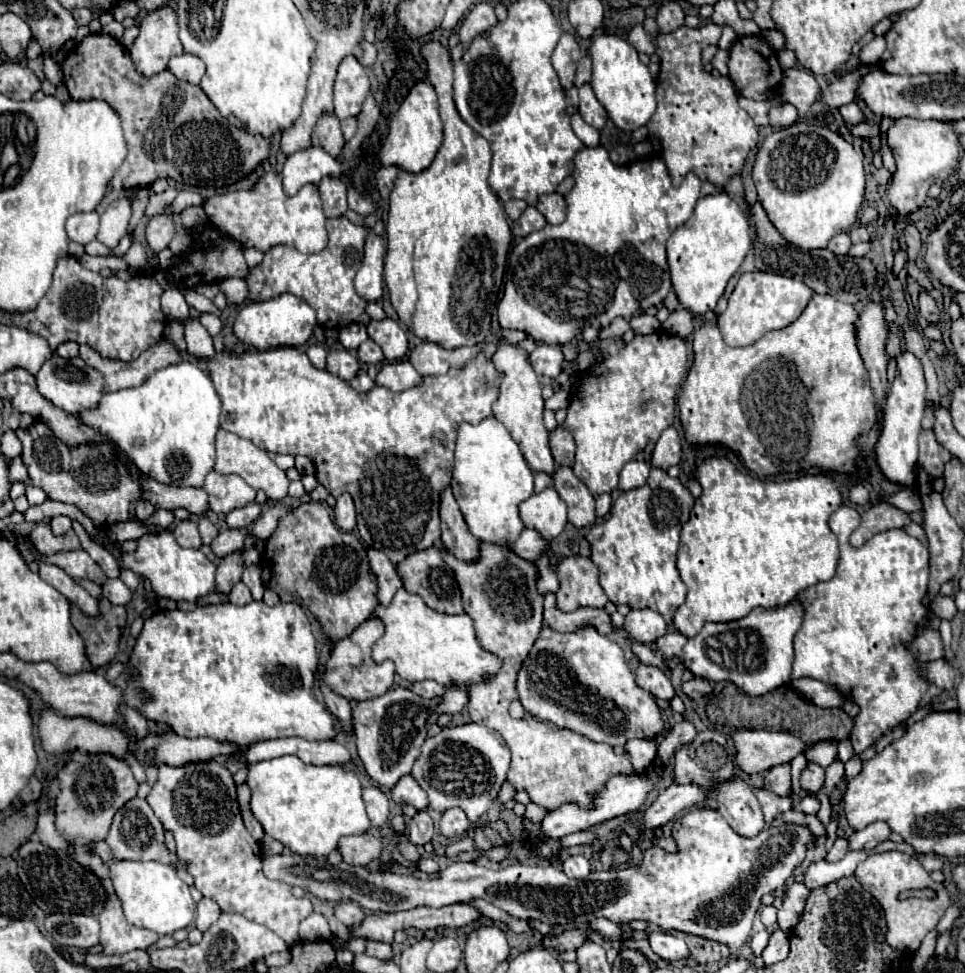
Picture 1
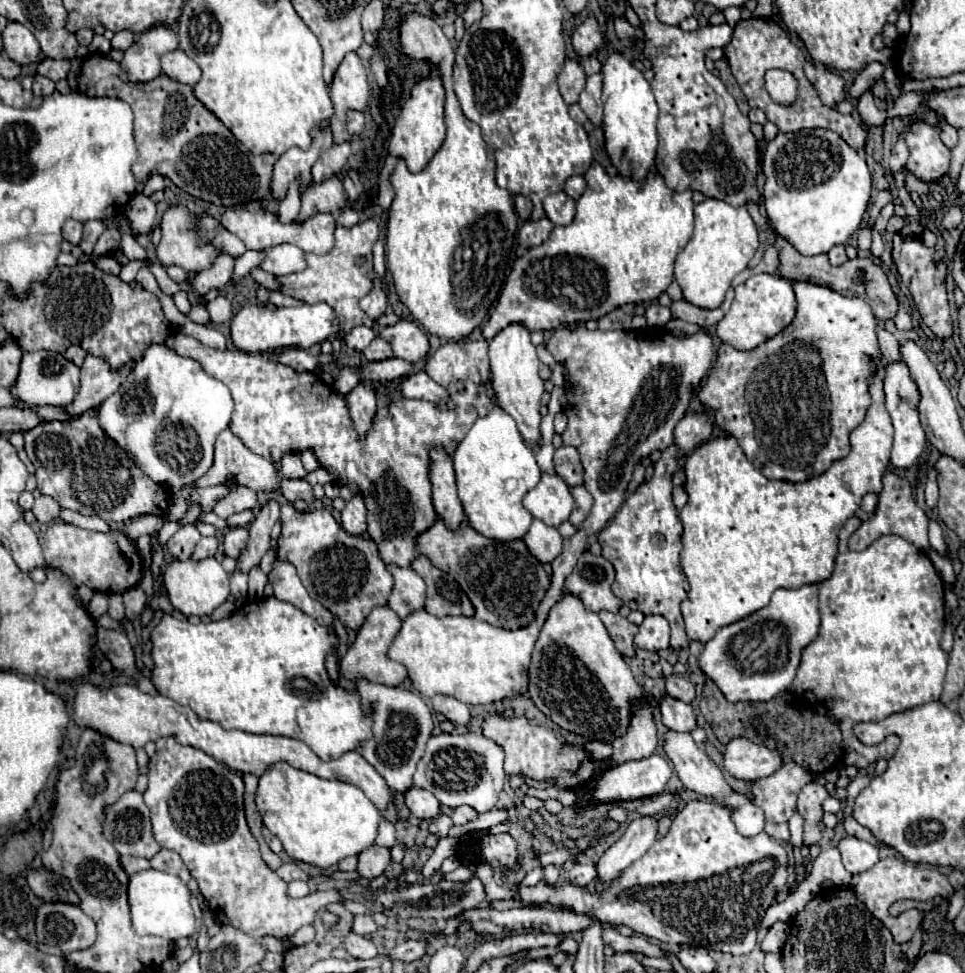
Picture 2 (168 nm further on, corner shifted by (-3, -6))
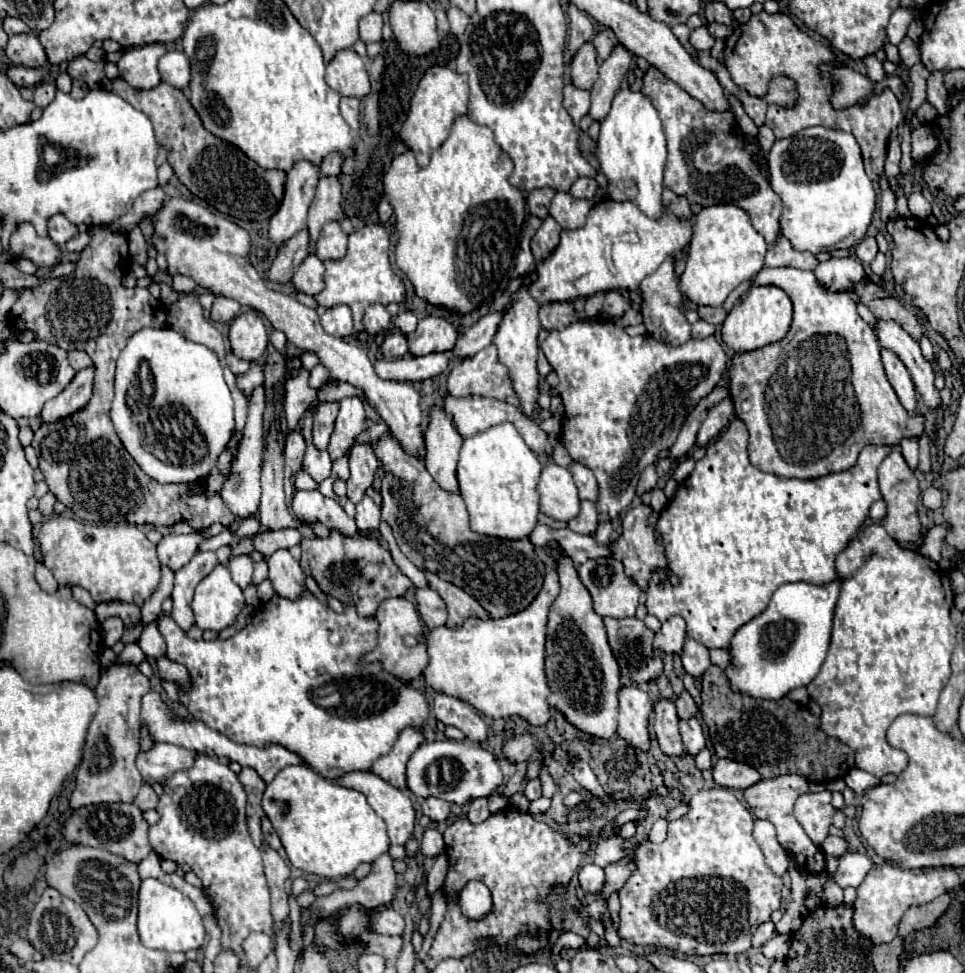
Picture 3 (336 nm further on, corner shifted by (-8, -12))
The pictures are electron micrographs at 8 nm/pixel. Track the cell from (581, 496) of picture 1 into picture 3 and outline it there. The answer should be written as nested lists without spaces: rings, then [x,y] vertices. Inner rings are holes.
[[[582,501],[582,509],[580,515],[574,517],[572,521],[568,521],[568,529],[572,529],[574,533],[588,533],[594,535],[598,527],[598,511],[596,505],[592,501]]]

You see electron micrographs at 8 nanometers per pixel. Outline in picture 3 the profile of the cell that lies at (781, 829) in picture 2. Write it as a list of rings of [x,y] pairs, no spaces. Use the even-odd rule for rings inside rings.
[[[790,859],[790,867],[788,867],[790,879],[792,879],[792,887],[790,893],[786,897],[786,905],[784,905],[784,913],[782,919],[776,923],[776,931],[782,935],[792,935],[794,931],[798,931],[798,927],[802,925],[804,919],[804,891],[806,891],[806,873],[802,873],[794,861]]]

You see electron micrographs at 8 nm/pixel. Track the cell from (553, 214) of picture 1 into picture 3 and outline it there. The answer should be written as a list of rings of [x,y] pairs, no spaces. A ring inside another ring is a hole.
[[[558,191],[550,203],[550,215],[564,229],[580,229],[586,223],[588,211],[594,207],[594,199],[576,199],[570,193]]]

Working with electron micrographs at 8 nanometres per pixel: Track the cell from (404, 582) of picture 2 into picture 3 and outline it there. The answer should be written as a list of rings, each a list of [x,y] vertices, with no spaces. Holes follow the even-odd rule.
[[[416,589],[416,607],[428,629],[446,625],[446,603],[434,589]]]

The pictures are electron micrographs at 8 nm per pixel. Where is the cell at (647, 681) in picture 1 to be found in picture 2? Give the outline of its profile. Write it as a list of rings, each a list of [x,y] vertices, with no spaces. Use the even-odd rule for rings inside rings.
[[[663,695],[659,701],[659,709],[663,715],[663,725],[673,731],[691,731],[695,727],[695,713],[689,703],[677,701],[675,697]]]

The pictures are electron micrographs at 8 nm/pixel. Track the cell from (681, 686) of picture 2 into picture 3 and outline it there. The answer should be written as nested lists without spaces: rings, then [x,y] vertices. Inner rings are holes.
[[[684,691],[676,697],[676,707],[678,707],[678,717],[680,719],[692,719],[692,717],[698,715],[698,705],[688,691]]]

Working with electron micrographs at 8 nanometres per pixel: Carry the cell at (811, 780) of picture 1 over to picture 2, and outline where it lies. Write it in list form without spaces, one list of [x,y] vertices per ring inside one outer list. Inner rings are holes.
[[[809,781],[797,799],[797,811],[803,815],[805,819],[805,845],[813,845],[821,839],[821,827],[819,821],[823,817],[823,809],[821,803],[829,797],[827,789],[815,781]]]

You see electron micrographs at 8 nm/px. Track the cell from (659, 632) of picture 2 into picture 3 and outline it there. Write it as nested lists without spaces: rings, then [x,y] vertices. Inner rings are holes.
[[[670,617],[654,637],[654,649],[664,653],[682,653],[686,641],[686,623],[682,617]]]

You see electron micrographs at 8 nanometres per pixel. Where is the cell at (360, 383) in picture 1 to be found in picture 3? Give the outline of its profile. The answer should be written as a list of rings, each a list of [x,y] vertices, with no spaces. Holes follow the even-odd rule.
[[[354,445],[350,453],[350,477],[346,493],[352,503],[358,503],[366,495],[366,489],[372,485],[376,469],[378,459],[374,457],[372,445]]]

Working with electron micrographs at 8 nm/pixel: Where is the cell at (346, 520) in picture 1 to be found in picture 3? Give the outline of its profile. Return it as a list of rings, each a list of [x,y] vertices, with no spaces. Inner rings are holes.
[[[368,495],[356,505],[356,525],[364,533],[376,531],[380,525],[380,507]]]

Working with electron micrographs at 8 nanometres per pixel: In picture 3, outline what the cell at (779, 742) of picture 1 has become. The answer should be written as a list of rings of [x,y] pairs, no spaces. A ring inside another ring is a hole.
[[[720,759],[712,767],[712,775],[720,787],[728,787],[728,789],[748,789],[762,779],[754,767],[736,763],[732,759]]]

